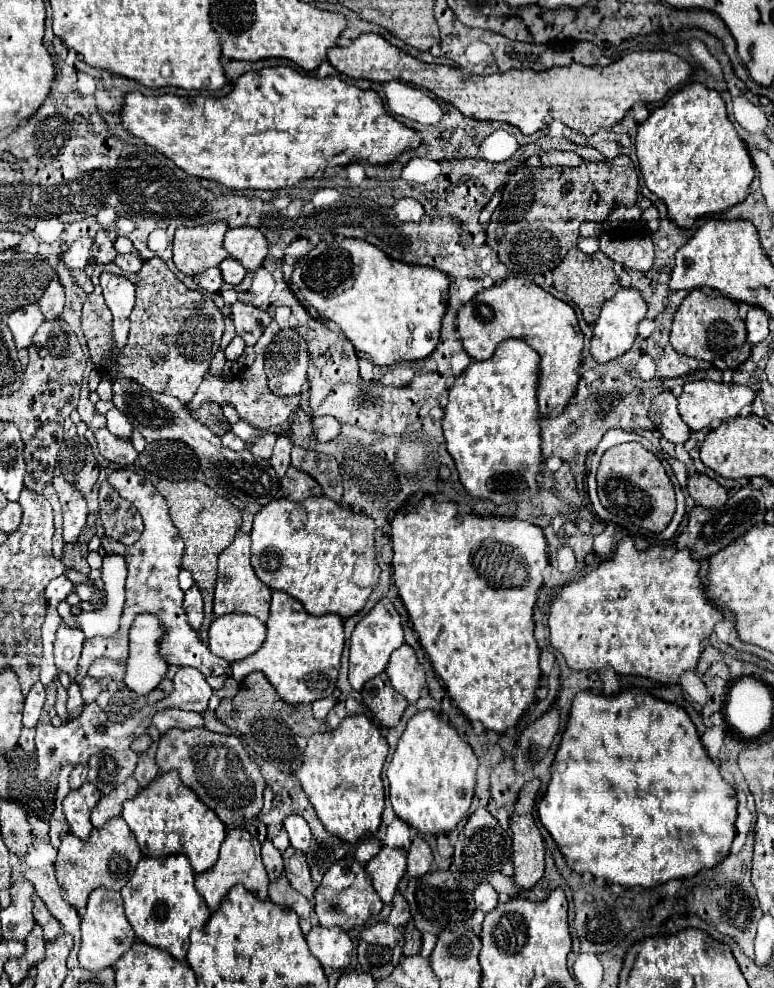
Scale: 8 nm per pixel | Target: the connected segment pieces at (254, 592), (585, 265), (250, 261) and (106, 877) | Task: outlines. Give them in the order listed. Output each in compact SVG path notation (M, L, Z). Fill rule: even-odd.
M237 531L233 543L219 555L219 577L217 577L217 587L214 591L213 613L217 617L227 615L227 613L247 613L265 623L269 617L271 589L257 579L249 561L251 557L249 547L251 547L249 535Z
M573 247L573 249L565 255L565 259L557 265L557 269L553 271L553 279L555 279L555 281L553 281L555 289L557 289L557 291L563 291L563 293L581 309L583 319L585 319L589 325L597 321L603 301L611 299L611 297L621 289L619 277L617 277L615 271L613 271L613 261L611 261L605 253L597 251L597 253L593 253L593 255L587 255L587 253L583 253L581 249L577 249L577 247Z
M235 227L225 233L223 239L225 251L229 257L239 261L247 271L261 267L263 259L269 253L269 243L259 229L253 227Z
M121 817L107 821L107 825L103 825L101 829L93 829L87 841L67 833L65 839L61 841L57 861L55 861L57 881L61 885L63 899L69 905L73 905L79 911L79 915L83 915L89 893L97 887L119 891L133 875L139 859L141 859L141 849L135 837L131 837L131 831L127 829Z

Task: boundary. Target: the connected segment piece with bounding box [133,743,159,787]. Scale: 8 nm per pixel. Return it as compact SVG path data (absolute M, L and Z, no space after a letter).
M153 743L143 755L139 755L137 767L135 767L135 771L133 771L133 777L137 779L139 787L149 785L149 783L159 775L159 767L157 767L157 763L155 763L155 749L157 749L157 745Z

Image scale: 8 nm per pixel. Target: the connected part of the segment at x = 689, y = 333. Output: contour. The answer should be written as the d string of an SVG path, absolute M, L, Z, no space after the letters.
M691 291L685 297L683 305L675 313L673 327L671 327L673 349L677 353L703 359L703 361L713 361L713 359L723 357L731 349L743 345L745 339L747 339L745 321L739 317L739 305L721 295L707 297L701 291Z

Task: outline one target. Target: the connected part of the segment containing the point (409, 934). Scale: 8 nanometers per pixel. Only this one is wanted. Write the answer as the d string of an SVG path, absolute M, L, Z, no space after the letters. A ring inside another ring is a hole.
M409 921L405 925L405 947L403 947L403 955L419 955L421 949L421 933L419 929L413 925L413 921Z

